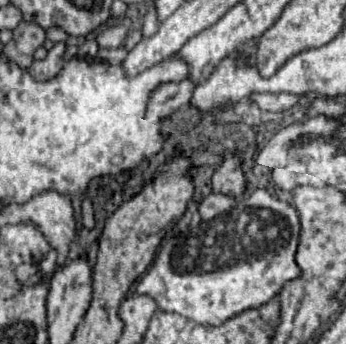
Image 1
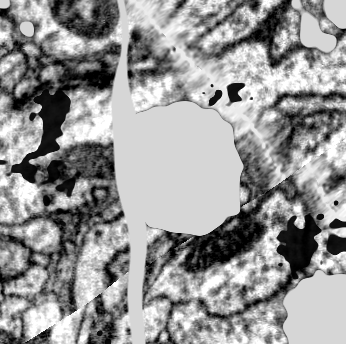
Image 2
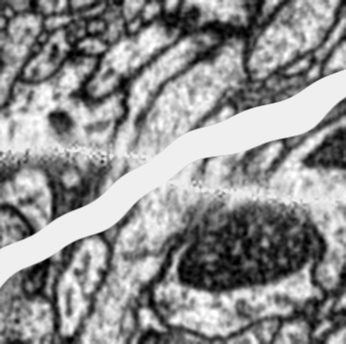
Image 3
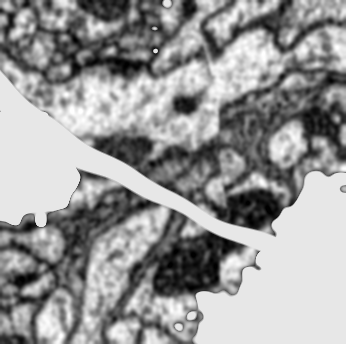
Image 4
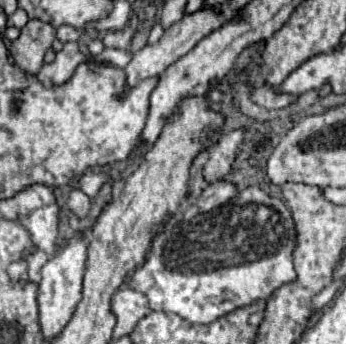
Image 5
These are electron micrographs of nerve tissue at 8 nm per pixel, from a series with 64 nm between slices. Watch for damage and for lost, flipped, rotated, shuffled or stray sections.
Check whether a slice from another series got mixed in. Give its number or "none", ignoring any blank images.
none

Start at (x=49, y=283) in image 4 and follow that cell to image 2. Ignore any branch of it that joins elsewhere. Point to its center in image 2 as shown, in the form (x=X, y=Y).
(x=31, y=287)

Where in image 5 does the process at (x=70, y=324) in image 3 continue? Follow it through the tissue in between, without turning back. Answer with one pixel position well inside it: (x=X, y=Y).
(x=62, y=280)

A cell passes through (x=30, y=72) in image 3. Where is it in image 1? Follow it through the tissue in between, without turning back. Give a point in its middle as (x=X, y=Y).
(x=43, y=71)

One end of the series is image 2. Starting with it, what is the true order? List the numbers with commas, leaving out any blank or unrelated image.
2, 4, 1, 5, 3

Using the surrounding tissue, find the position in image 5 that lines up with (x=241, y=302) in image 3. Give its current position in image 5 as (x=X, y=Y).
(x=224, y=287)

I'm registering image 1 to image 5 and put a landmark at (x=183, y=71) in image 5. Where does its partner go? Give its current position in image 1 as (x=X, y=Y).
(x=174, y=69)

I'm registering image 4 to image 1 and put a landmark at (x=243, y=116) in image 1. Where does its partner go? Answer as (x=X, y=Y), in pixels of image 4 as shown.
(x=258, y=96)

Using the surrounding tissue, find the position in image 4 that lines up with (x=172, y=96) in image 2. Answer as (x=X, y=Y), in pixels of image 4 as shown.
(x=171, y=89)

